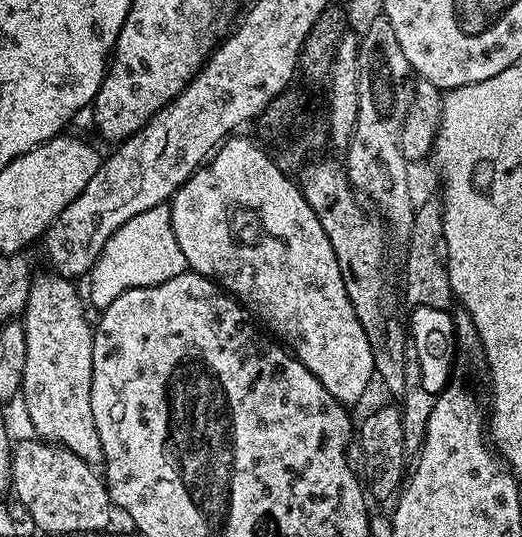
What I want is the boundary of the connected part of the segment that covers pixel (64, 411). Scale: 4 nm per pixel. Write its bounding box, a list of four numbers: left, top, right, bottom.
[20,273,102,465]

